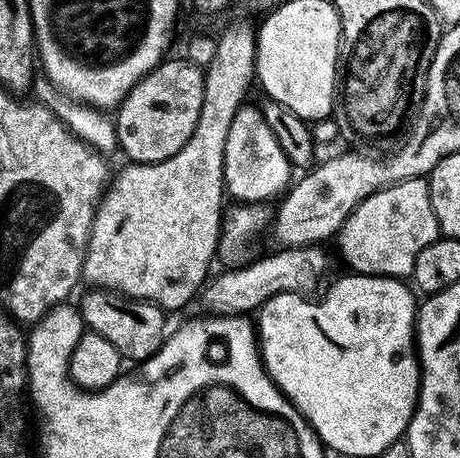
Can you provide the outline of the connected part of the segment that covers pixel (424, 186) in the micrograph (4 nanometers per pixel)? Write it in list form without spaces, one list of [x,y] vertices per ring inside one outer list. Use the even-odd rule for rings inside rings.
[[[427,178],[407,179],[389,187],[383,187],[362,200],[342,224],[334,243],[340,246],[340,255],[358,275],[389,275],[391,279],[411,276],[418,253],[426,249],[435,239],[441,238],[440,226],[434,217],[434,205],[430,205],[430,189]]]

